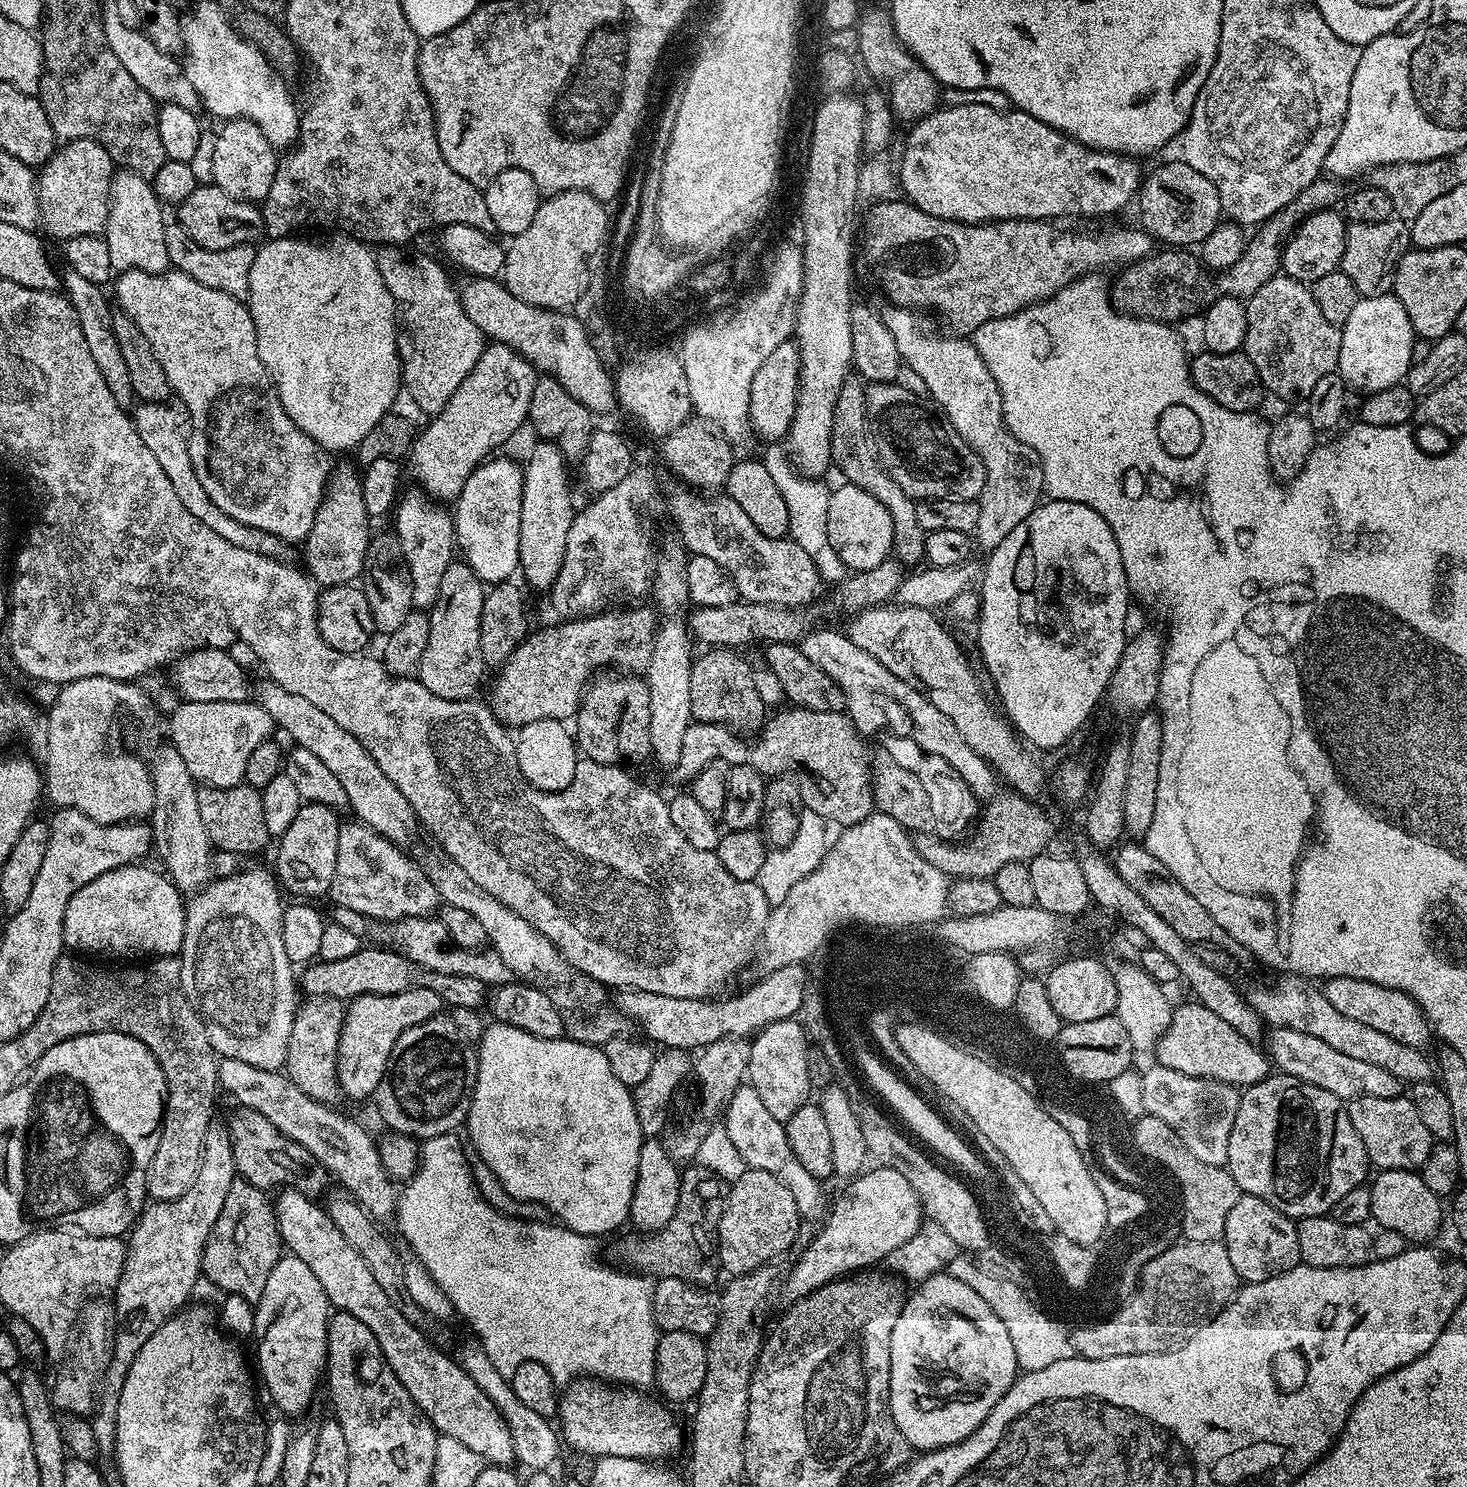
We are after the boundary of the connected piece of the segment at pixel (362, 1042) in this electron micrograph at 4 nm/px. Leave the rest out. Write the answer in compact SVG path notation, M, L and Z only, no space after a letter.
M406 990L402 994L370 994L358 996L347 1005L344 1013L344 1025L338 1042L336 1055L336 1077L341 1093L352 1100L364 1100L375 1097L378 1082L386 1070L390 1050L394 1042L403 1034L405 1028L418 1026L430 1018L441 1015L442 1001L434 990Z

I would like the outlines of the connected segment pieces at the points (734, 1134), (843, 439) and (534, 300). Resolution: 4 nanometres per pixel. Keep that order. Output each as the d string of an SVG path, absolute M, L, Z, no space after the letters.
M751 1086L738 1087L734 1096L730 1098L727 1108L724 1109L722 1125L748 1168L766 1170L774 1174L774 1178L778 1178L778 1182L782 1182L782 1186L786 1186L786 1190L794 1194L794 1202L798 1202L801 1217L808 1218L816 1215L819 1217L825 1211L825 1185L817 1180L814 1174L810 1174L806 1166L798 1162L798 1158L794 1158L794 1150L790 1150L784 1124L776 1120L774 1114L766 1110L766 1106L762 1106L762 1098L758 1098L758 1090L754 1090Z
M849 378L844 381L842 390L834 402L834 422L832 423L832 437L830 450L832 451L832 464L834 468L844 475L843 479L849 484L861 487L867 494L878 498L893 519L893 549L895 559L905 566L919 565L924 560L924 537L926 535L918 522L916 513L917 501L890 478L890 474L880 463L880 455L872 437L872 430L868 423L868 411L864 394L865 385L859 379Z
M564 191L541 201L534 219L521 234L514 236L505 249L502 283L520 301L536 308L563 311L573 307L582 296L593 270L593 258L601 253L608 228L607 208L586 191Z

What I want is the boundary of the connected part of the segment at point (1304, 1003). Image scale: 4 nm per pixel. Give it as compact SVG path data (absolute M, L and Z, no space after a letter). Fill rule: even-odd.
M1280 974L1277 977L1276 985L1258 984L1246 992L1249 1004L1267 1025L1313 1035L1350 1058L1373 1063L1374 1066L1389 1071L1404 1084L1413 1085L1418 1081L1433 1079L1433 1063L1429 1057L1427 1059L1424 1056L1426 1054L1421 1049L1406 1046L1397 1039L1389 1038L1386 1034L1339 1013L1327 1001L1323 989L1312 985L1315 983L1311 979L1295 974Z

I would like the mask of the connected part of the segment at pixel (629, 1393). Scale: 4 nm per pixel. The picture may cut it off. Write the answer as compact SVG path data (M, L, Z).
M599 1378L573 1380L558 1396L558 1432L563 1443L585 1452L588 1458L617 1456L656 1462L659 1456L678 1451L686 1436L680 1433L675 1414L663 1408L668 1406L655 1404L644 1395L631 1386L609 1386Z

